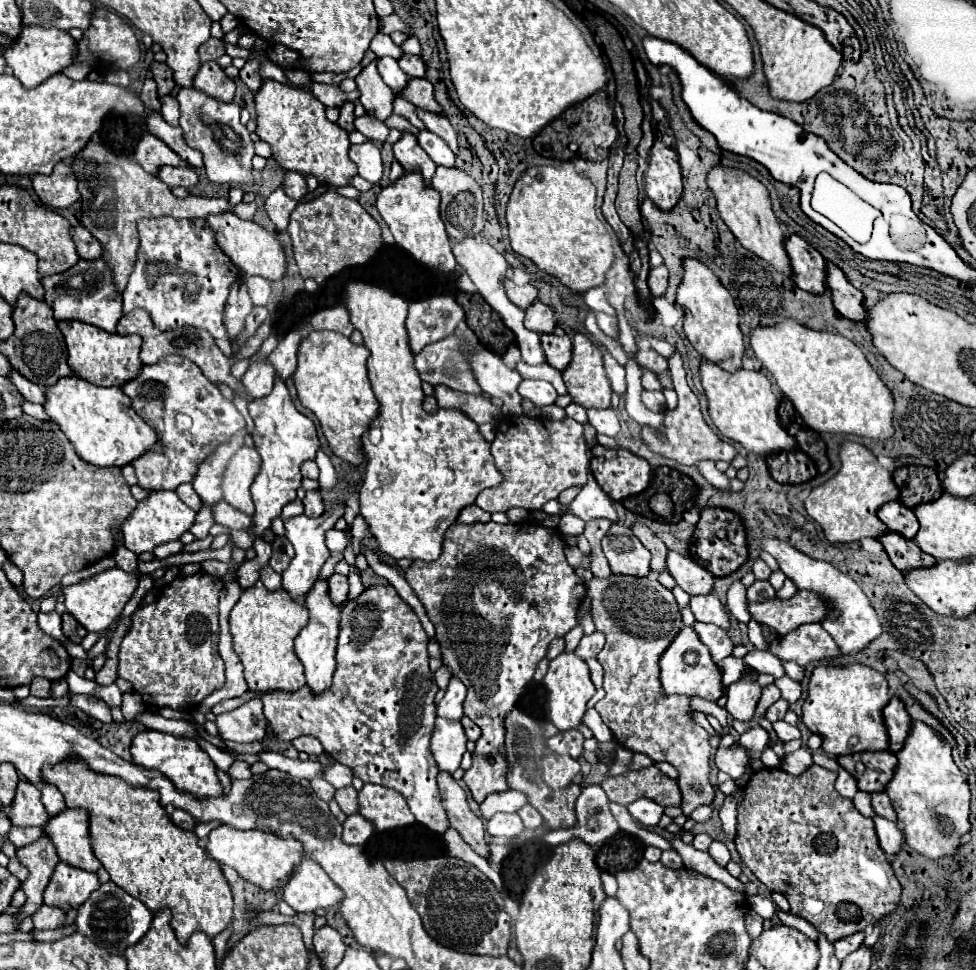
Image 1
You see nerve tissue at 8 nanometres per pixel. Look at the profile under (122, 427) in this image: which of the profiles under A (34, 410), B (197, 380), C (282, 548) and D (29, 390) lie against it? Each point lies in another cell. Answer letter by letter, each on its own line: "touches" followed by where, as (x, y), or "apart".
A: touches (46, 413)
B: touches (145, 421)
C: apart
D: touches (44, 396)

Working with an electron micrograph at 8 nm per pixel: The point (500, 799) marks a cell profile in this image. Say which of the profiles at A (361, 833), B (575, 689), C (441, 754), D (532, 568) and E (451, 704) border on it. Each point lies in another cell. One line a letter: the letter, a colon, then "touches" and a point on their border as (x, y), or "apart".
A: apart
B: apart
C: apart
D: touches (492, 793)
E: apart

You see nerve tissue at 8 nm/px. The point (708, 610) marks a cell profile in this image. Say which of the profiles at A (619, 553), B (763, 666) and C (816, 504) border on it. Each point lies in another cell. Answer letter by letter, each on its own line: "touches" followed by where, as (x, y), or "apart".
A: apart
B: apart
C: apart

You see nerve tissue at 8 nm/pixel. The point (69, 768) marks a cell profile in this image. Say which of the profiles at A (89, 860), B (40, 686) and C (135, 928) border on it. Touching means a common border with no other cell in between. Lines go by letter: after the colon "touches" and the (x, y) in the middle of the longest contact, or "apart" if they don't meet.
A: touches (88, 832)
B: apart
C: touches (132, 896)

